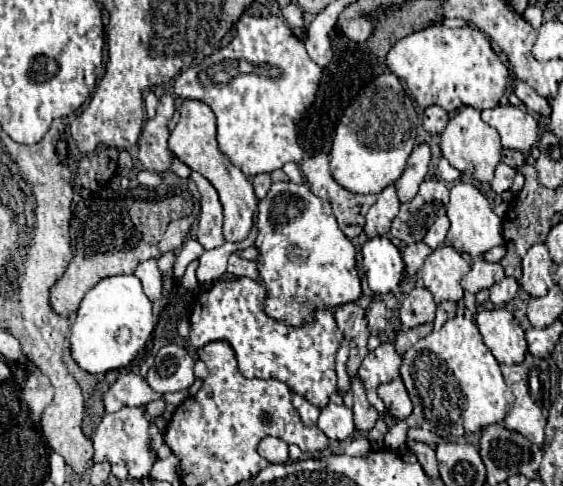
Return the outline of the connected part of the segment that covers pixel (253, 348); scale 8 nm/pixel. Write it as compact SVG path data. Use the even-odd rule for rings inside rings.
M250 278L218 280L210 291L200 295L192 309L188 343L200 349L210 341L226 341L234 349L238 369L246 379L278 379L312 405L320 409L326 407L330 395L336 393L334 355L342 343L342 333L336 327L334 315L330 311L316 311L312 323L304 323L296 329L268 317L262 311L264 299L266 289Z

